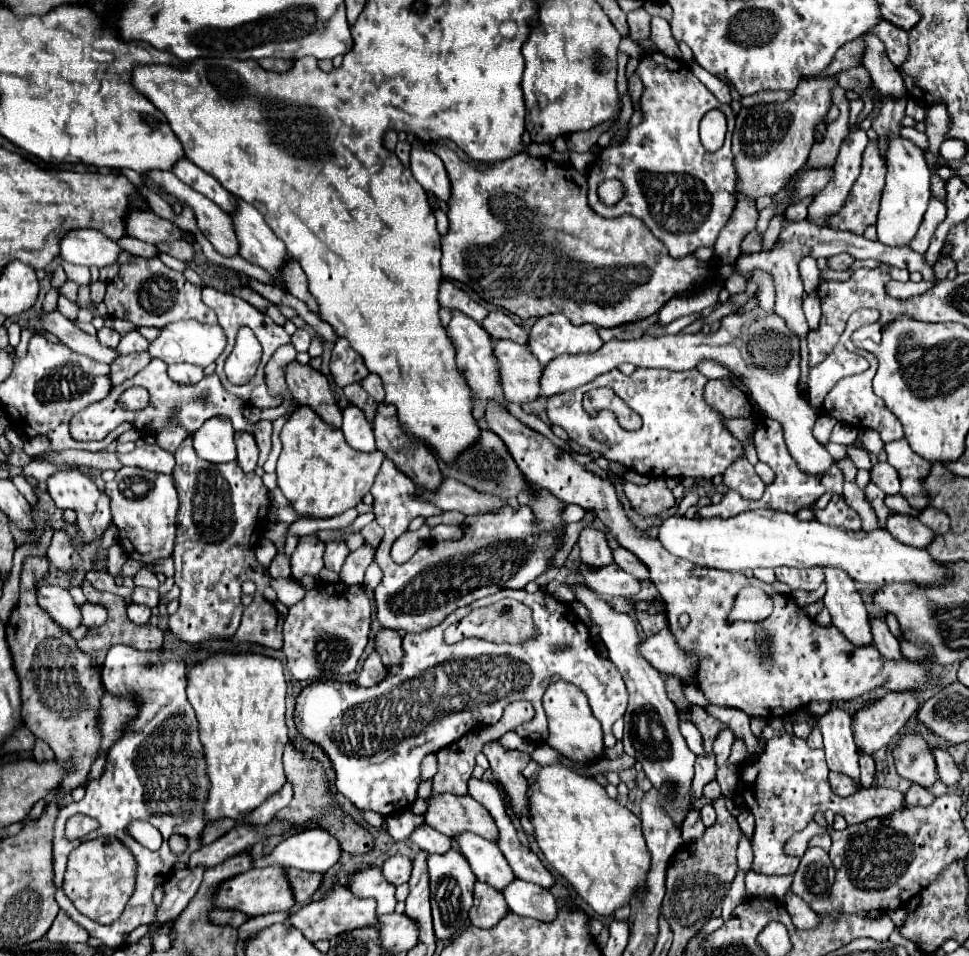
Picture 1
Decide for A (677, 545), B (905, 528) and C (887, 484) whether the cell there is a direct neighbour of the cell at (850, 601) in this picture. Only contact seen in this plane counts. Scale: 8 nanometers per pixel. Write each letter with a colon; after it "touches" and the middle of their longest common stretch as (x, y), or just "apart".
A: touches (842, 571)
B: apart
C: apart

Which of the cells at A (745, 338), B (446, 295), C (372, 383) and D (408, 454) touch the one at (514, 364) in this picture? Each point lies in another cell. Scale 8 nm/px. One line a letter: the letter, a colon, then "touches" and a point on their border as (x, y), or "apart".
A: touches (538, 381)
B: apart
C: apart
D: apart

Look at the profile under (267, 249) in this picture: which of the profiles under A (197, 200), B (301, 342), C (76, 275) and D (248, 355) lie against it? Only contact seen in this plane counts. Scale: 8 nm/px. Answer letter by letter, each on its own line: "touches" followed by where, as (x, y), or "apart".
A: touches (234, 233)
B: apart
C: apart
D: apart

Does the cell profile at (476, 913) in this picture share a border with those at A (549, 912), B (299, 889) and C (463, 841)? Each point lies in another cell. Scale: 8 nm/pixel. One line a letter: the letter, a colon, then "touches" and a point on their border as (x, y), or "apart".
A: touches (505, 901)
B: apart
C: touches (489, 884)

